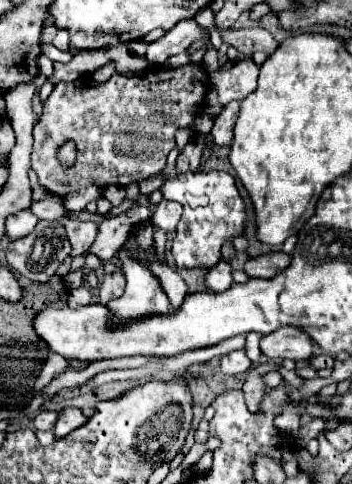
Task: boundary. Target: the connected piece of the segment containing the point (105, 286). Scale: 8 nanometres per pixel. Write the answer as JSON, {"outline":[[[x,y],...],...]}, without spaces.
{"outline":[[[117,265],[111,275],[105,275],[105,277],[103,277],[103,283],[101,283],[101,287],[99,287],[101,303],[105,305],[109,299],[121,297],[121,295],[123,295],[123,289],[125,289],[125,277],[123,277],[121,267]]]}

